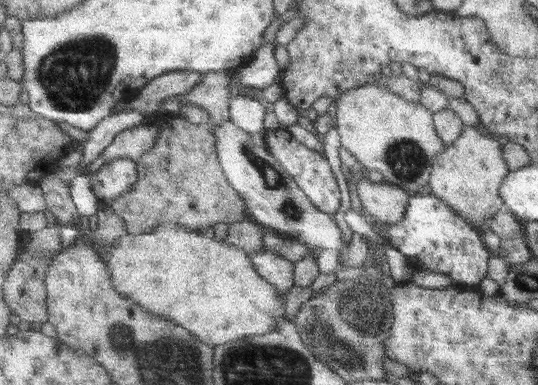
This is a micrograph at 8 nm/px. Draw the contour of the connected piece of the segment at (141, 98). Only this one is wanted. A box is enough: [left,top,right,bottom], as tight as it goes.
[127,70,205,117]

